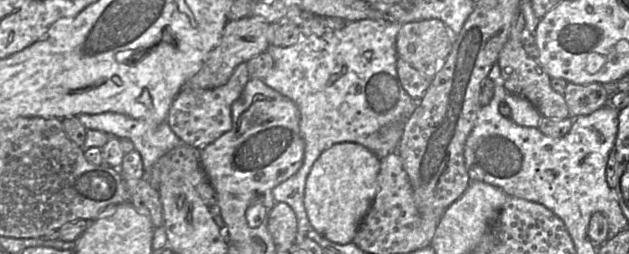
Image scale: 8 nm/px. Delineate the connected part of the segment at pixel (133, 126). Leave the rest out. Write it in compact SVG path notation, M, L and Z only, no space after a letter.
M114 112L81 114L78 118L87 130L99 130L118 139L130 139L142 157L145 178L161 156L183 144L167 121L156 124Z

